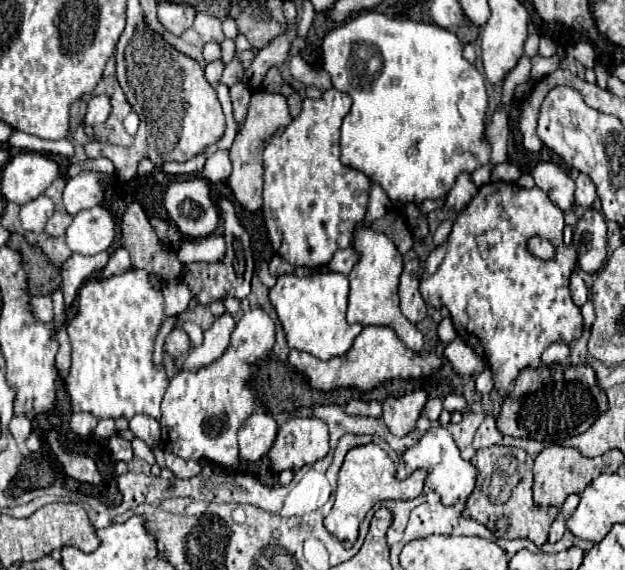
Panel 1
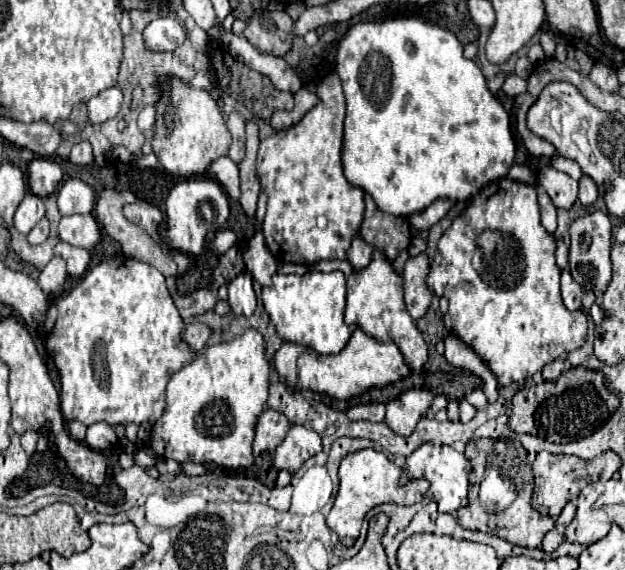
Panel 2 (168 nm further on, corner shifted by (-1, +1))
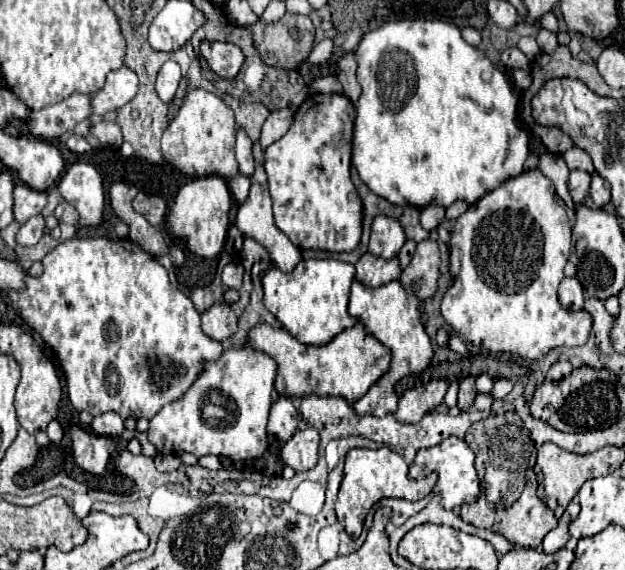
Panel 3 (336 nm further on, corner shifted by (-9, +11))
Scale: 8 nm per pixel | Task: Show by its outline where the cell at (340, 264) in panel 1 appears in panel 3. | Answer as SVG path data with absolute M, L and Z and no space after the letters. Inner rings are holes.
M386 215L374 217L370 245L368 245L368 251L372 255L384 257L384 259L394 259L398 255L398 251L402 249L404 241L406 241L404 229L394 217L386 217Z

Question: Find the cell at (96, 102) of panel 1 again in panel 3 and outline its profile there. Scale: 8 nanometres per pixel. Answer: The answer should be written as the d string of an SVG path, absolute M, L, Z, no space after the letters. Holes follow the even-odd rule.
M122 65L120 69L110 71L104 87L92 95L92 113L102 117L124 107L136 95L138 85L138 75L132 69Z

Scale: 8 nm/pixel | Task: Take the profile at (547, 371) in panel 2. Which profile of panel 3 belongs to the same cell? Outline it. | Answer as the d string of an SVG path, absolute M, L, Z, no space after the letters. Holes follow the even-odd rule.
M560 359L560 361L556 361L556 363L548 369L545 380L550 382L560 381L566 377L566 375L570 375L570 371L572 371L572 365L570 365L566 359Z

